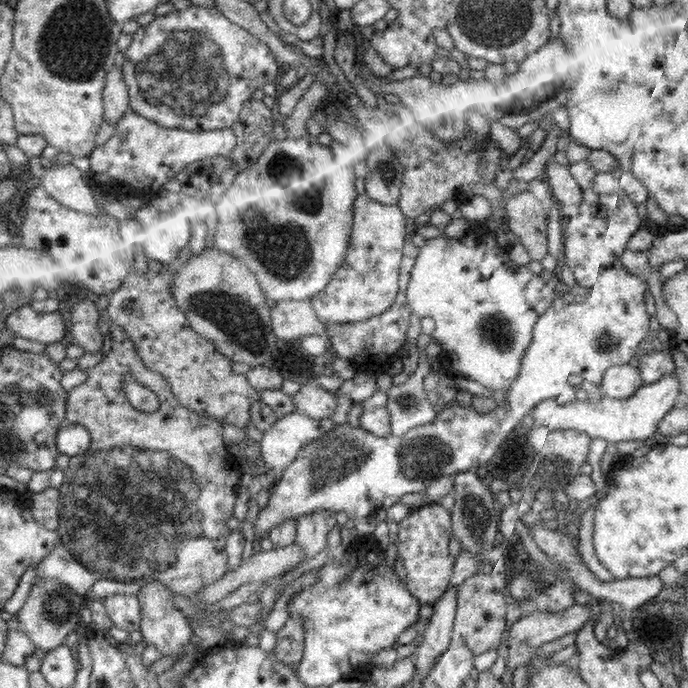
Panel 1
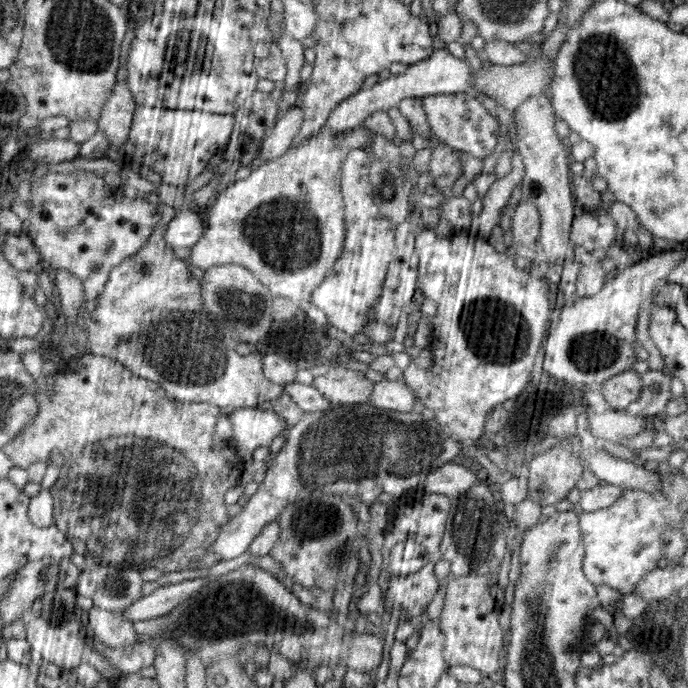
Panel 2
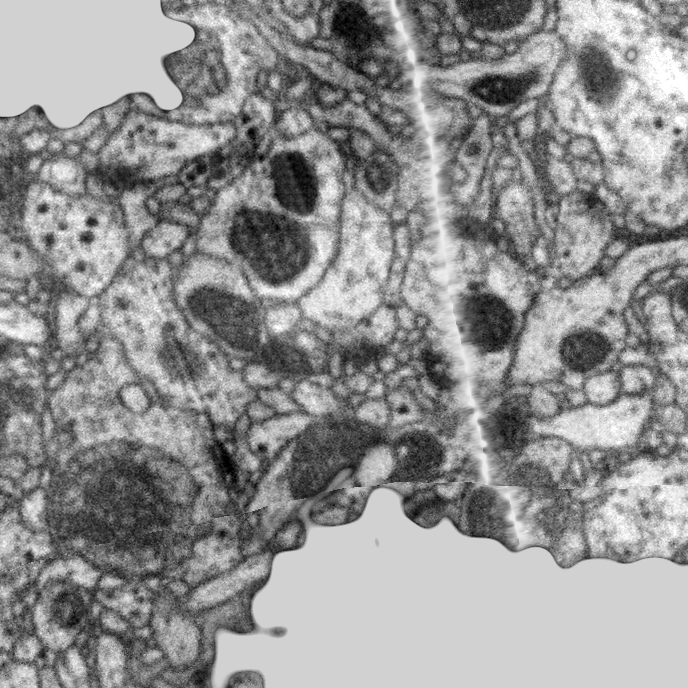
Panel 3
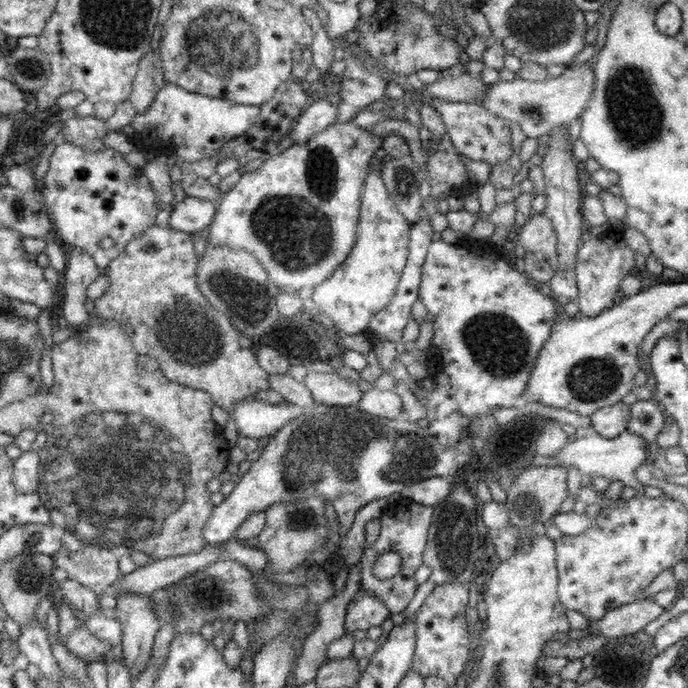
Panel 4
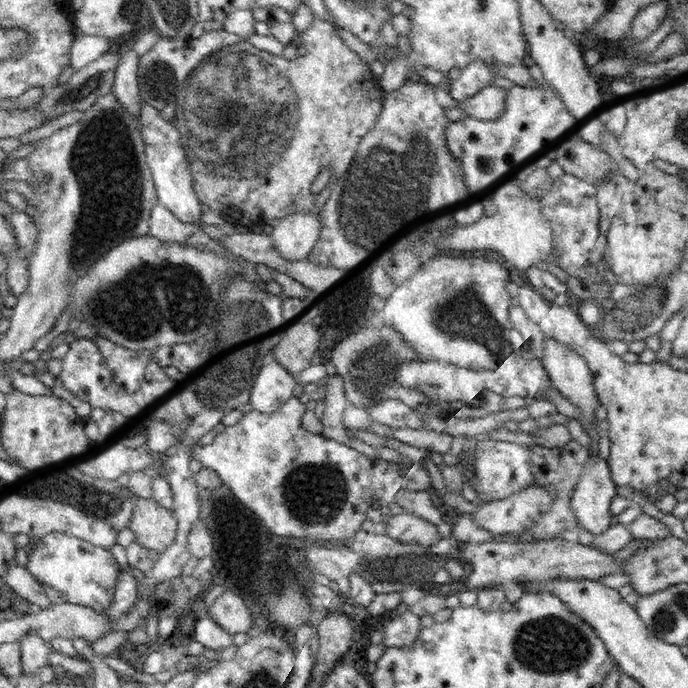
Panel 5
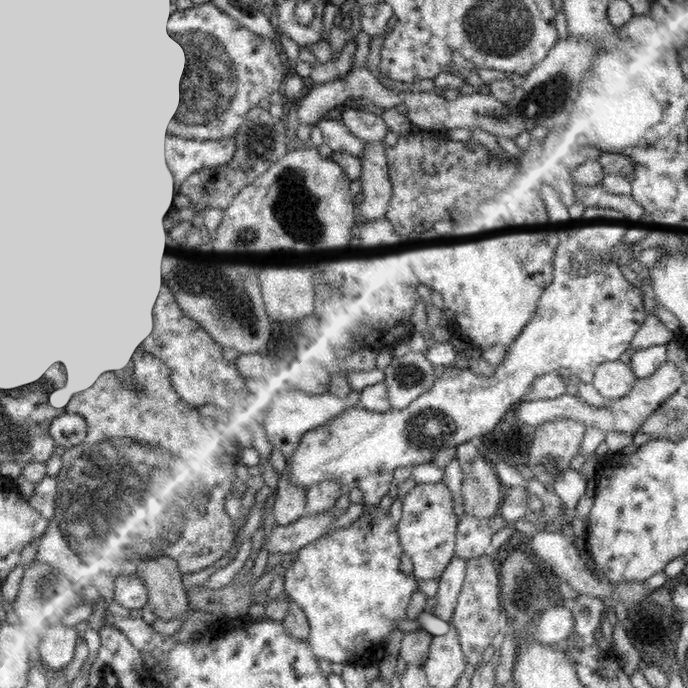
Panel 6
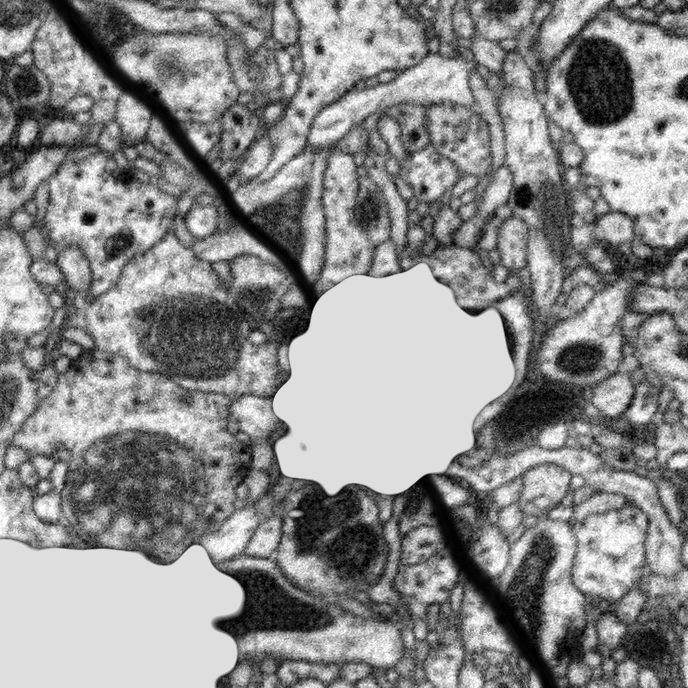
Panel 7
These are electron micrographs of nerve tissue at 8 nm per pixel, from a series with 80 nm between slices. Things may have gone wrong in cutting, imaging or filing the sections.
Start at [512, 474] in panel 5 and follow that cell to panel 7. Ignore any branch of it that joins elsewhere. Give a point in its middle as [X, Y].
[430, 176]

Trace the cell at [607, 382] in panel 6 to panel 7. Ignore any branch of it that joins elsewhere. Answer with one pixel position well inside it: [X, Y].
[612, 396]

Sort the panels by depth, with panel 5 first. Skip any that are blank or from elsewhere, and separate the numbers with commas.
5, 7, 2, 4, 3, 1, 6

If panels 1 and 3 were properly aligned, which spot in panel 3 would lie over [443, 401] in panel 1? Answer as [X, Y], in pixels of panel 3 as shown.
[435, 399]

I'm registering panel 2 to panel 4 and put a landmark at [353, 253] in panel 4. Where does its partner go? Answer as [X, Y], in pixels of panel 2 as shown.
[343, 253]

